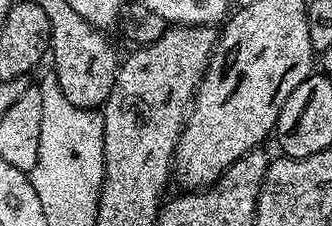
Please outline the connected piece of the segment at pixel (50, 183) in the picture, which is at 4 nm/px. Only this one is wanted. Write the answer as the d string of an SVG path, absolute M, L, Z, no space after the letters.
M53 78L41 81L40 87L44 98L44 118L40 122L40 154L38 165L28 173L32 186L36 190L36 198L86 200L88 208L92 208L92 200L100 198L100 190L104 182L104 122L101 111L72 106L72 102L64 98L58 81Z

